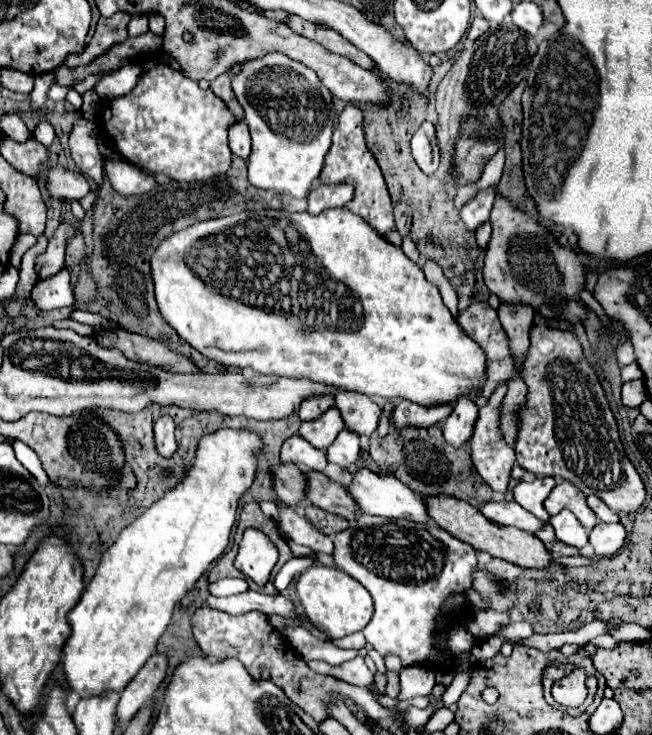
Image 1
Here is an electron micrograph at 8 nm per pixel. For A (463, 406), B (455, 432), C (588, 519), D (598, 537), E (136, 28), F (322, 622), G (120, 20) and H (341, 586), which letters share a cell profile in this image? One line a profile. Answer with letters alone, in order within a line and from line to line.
A B
C
D
E
F H
G

